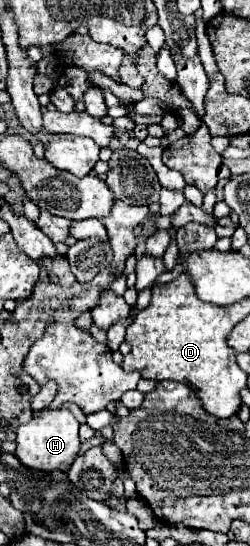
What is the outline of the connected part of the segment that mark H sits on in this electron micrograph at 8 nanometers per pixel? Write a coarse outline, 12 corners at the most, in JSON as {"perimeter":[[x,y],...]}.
{"perimeter":[[49,409],[17,429],[17,459],[67,471],[79,453],[79,421]]}

